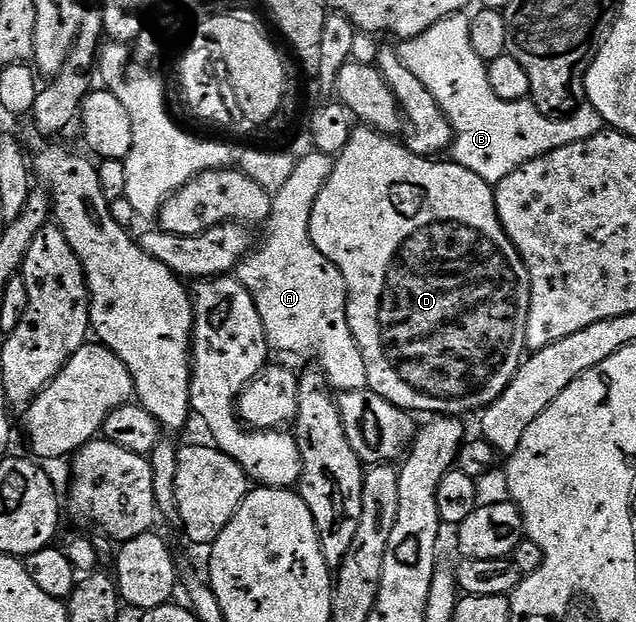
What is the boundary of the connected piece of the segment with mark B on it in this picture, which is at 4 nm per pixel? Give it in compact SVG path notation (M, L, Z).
M450 16L417 34L412 40L404 40L397 51L401 62L409 66L414 76L433 94L437 106L449 118L455 138L451 141L449 156L454 163L465 166L477 174L486 184L501 183L513 170L525 166L525 162L549 154L561 146L587 140L604 129L597 110L580 106L576 112L562 118L543 116L530 99L502 100L493 94L489 86L487 64L477 58L473 42L469 38L471 16Z

